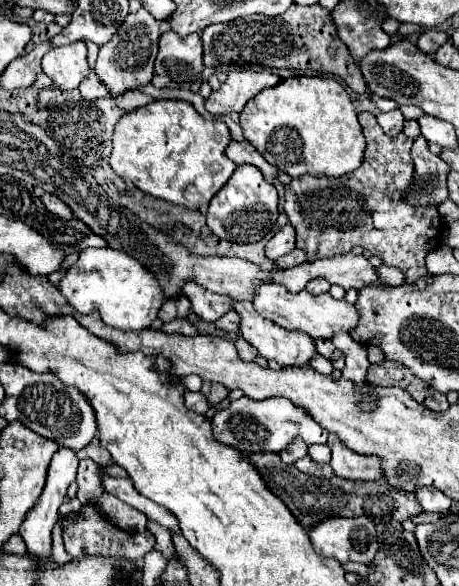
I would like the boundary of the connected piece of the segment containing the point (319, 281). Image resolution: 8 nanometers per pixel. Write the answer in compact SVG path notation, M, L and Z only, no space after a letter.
M316 278L316 280L310 280L310 282L308 282L306 290L308 290L310 294L318 296L318 294L322 294L322 292L328 292L330 286L328 286L328 280L324 280L324 278Z

